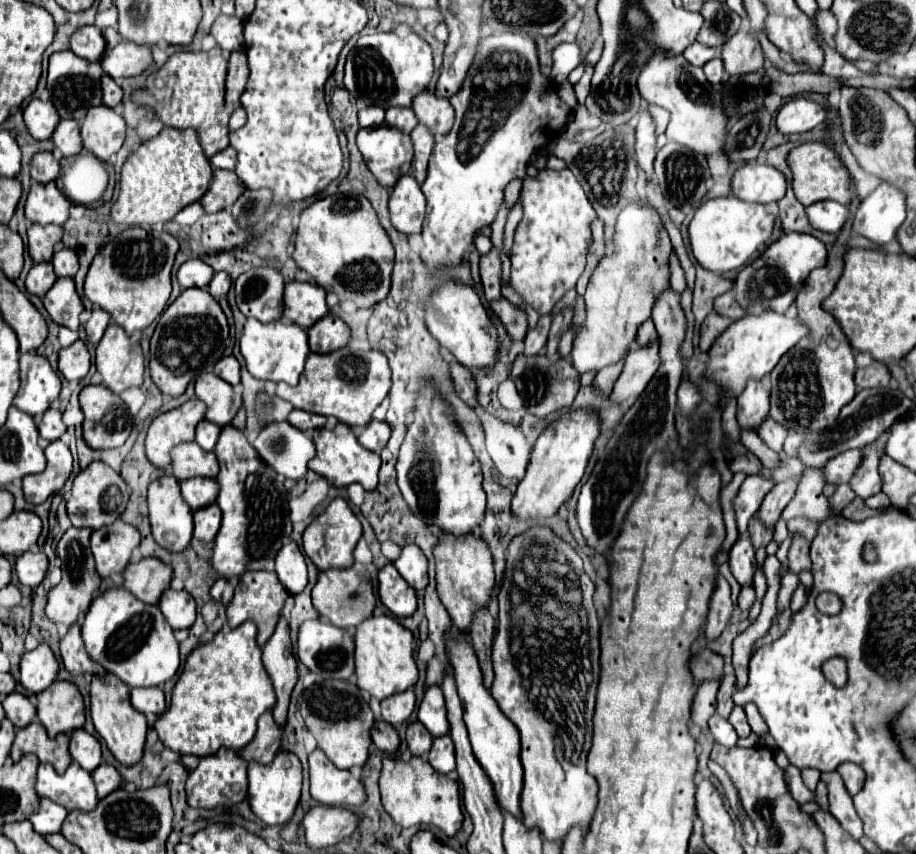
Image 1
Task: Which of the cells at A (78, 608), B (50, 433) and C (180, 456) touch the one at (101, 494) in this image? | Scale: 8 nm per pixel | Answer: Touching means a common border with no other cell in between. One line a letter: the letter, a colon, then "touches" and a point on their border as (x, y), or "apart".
A: touches (82, 527)
B: apart
C: apart

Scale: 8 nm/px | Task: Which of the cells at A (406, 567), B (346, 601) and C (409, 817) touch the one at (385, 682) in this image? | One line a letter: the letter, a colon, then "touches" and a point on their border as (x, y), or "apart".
A: apart
B: touches (363, 621)
C: apart

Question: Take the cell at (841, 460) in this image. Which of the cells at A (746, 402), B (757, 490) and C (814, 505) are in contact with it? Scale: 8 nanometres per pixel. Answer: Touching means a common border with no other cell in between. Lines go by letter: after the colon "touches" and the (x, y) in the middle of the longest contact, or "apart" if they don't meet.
A: apart
B: apart
C: touches (823, 475)

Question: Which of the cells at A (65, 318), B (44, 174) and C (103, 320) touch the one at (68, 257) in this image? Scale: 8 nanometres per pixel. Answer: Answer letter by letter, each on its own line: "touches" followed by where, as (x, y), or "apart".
A: touches (65, 276)
B: apart
C: apart

